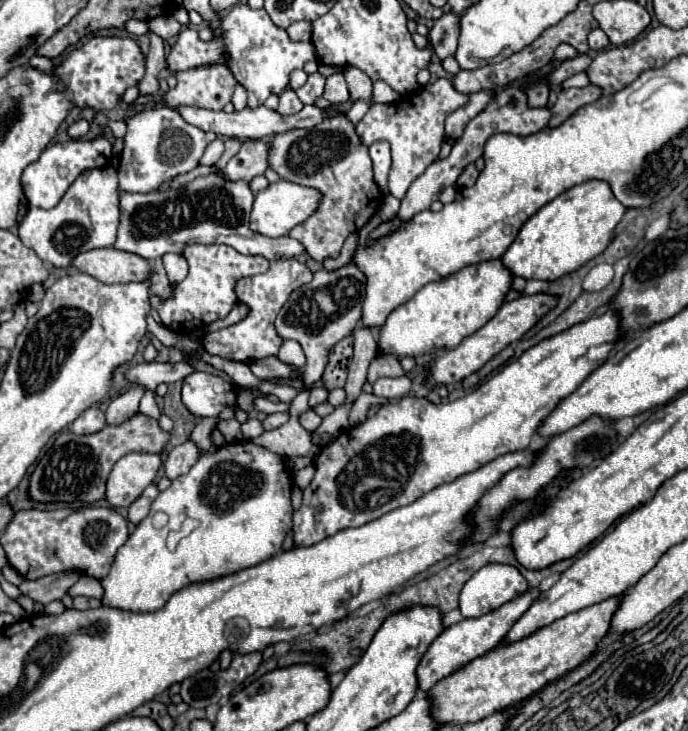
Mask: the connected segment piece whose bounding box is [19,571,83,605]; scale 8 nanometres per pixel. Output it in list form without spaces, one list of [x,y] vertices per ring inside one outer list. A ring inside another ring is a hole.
[[[61,571],[61,573],[45,575],[45,577],[35,579],[35,581],[25,579],[19,585],[19,589],[23,595],[45,605],[49,601],[63,599],[63,595],[67,595],[69,587],[73,587],[81,577],[83,577],[83,571]]]

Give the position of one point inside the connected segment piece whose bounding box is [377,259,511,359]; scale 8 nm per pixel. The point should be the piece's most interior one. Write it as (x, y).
(441, 315)

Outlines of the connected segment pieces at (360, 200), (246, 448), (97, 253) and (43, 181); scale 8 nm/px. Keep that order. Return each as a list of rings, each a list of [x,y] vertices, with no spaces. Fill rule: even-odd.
[[[339,115],[337,119],[325,119],[325,123],[319,123],[313,129],[295,129],[275,135],[269,143],[269,169],[279,173],[279,177],[285,181],[293,181],[321,193],[317,211],[293,227],[289,237],[299,239],[315,261],[337,257],[349,233],[359,231],[383,201],[383,193],[373,181],[373,163],[369,151],[361,143],[355,125],[347,121],[345,115]]]
[[[251,441],[225,443],[213,453],[203,453],[199,461],[189,469],[189,473],[177,477],[165,491],[159,493],[159,497],[151,505],[151,513],[129,535],[121,551],[117,551],[109,575],[101,581],[105,589],[105,597],[101,599],[103,605],[121,607],[125,611],[157,611],[169,601],[173,593],[177,593],[181,587],[187,587],[189,583],[215,579],[217,575],[225,575],[225,571],[237,571],[237,567],[253,567],[253,563],[261,563],[261,559],[277,555],[277,551],[281,551],[285,535],[291,531],[293,525],[291,487],[291,471],[285,459]],[[159,511],[165,513],[169,521],[165,527],[155,529],[151,519]],[[185,517],[199,519],[201,525],[189,537],[181,539],[175,551],[169,551],[165,547],[167,533],[179,529]]]
[[[113,247],[91,249],[73,257],[71,265],[101,283],[131,283],[149,279],[151,267],[145,259]]]
[[[97,137],[93,141],[73,141],[71,139],[65,143],[49,145],[43,151],[43,155],[35,163],[25,167],[23,171],[21,185],[23,185],[23,193],[29,205],[41,207],[41,209],[55,207],[65,195],[65,191],[69,189],[69,185],[77,179],[77,175],[81,175],[81,171],[87,171],[93,167],[105,167],[109,157],[111,157],[111,143],[105,137]]]

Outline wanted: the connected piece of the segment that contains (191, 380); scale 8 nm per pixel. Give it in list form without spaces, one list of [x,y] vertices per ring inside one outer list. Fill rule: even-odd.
[[[191,373],[183,379],[181,399],[185,407],[197,417],[217,417],[219,411],[235,403],[233,383],[211,375],[211,373]]]

